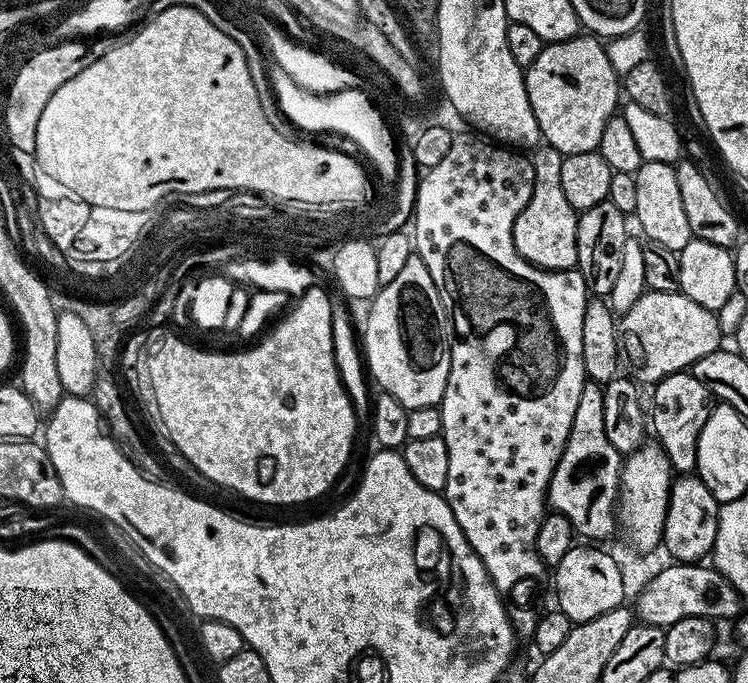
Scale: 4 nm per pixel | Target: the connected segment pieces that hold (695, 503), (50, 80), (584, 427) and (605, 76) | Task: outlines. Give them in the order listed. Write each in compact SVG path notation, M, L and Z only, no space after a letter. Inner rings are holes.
M677 475L668 490L663 551L668 551L672 555L671 559L678 564L698 564L705 558L711 557L718 534L720 506L720 501L714 498L714 494L710 494L708 487L700 481L699 475Z
M81 38L76 44L68 44L68 48L52 48L52 52L44 52L44 56L36 56L36 60L32 60L32 64L28 64L28 68L24 68L24 73L17 81L16 92L12 94L11 107L8 112L9 127L12 128L13 134L23 148L29 147L35 141L38 118L42 118L42 110L46 110L46 102L50 102L50 98L54 98L58 86L62 86L66 82L70 82L70 78L82 74L82 70L86 66L90 66L98 58L102 58L102 54L106 54L112 49L113 41L111 39L100 39L104 38L89 40Z
M595 382L585 383L562 458L558 458L558 466L548 483L547 503L551 511L565 516L577 537L585 536L588 542L604 542L600 540L618 528L616 502L620 494L621 467L622 453L614 450L610 438L606 438L604 389Z
M577 34L569 40L545 43L542 54L538 54L538 59L524 72L524 80L540 135L548 145L565 156L599 149L602 126L606 126L608 119L617 111L616 99L621 99L622 84L614 66L610 66L607 47L595 35Z

